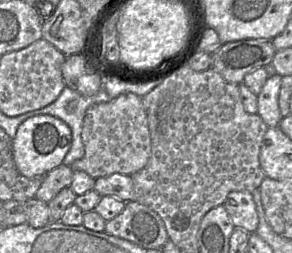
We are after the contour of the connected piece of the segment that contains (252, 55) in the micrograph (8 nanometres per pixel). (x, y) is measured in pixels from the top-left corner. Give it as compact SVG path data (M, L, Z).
M242 39L224 43L212 54L212 68L223 78L233 84L243 83L244 76L252 70L270 66L276 53L272 40L268 39Z

